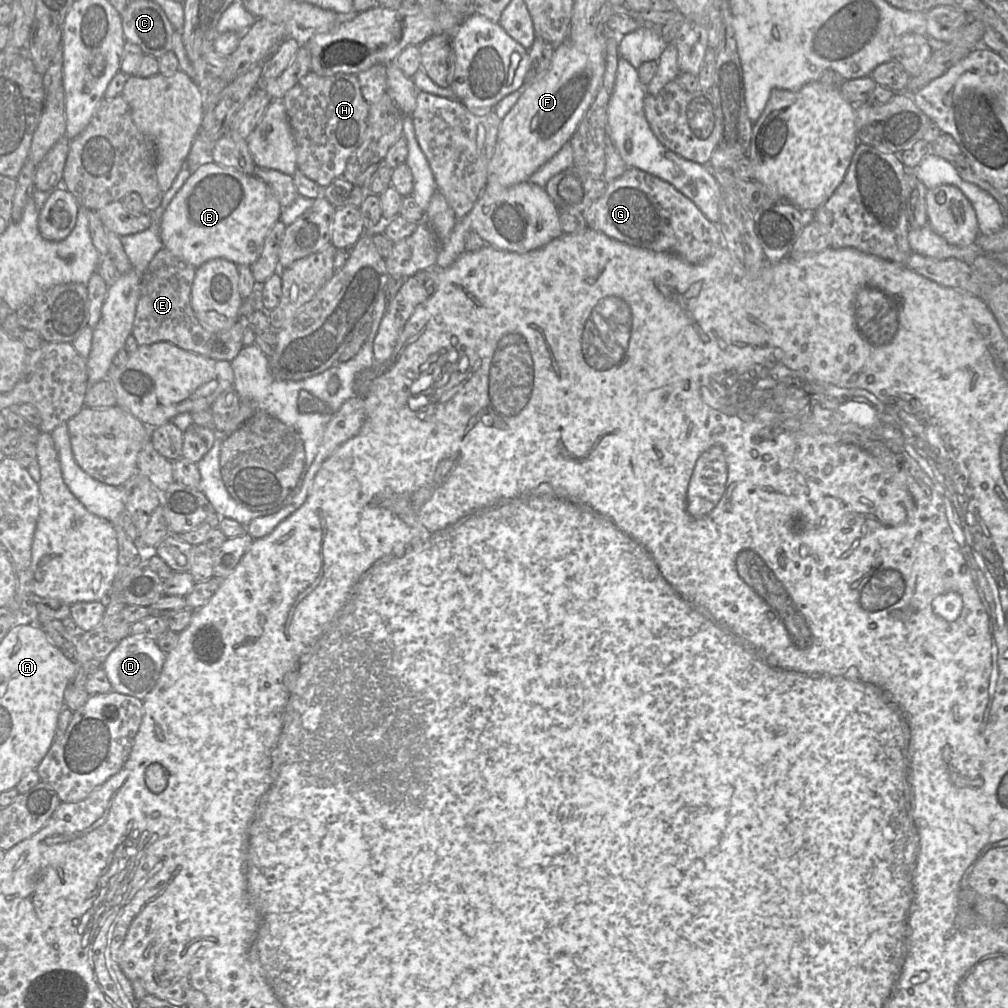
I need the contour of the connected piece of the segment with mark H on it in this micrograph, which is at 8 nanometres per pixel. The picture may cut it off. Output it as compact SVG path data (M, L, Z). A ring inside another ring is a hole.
M310 71L283 97L289 124L295 142L298 170L321 188L343 176L350 156L364 139L370 104L363 98L357 74L319 76Z

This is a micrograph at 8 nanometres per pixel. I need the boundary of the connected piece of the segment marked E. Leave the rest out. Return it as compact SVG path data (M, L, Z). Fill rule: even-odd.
M162 247L141 275L140 296L132 335L138 345L170 342L182 350L213 360L231 362L243 348L243 335L255 311L243 301L233 325L224 331L208 332L199 323L191 306L191 290L197 268Z

